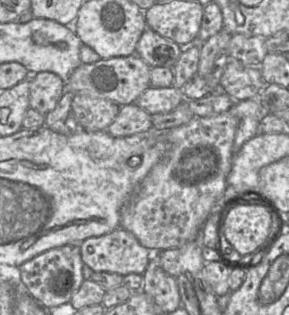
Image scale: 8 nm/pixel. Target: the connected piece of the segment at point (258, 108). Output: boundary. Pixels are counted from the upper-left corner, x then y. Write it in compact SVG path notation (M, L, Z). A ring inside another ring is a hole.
M257 99L235 102L228 112L239 119L238 129L232 146L234 158L244 143L260 132L259 124L262 118L272 113L265 112Z

